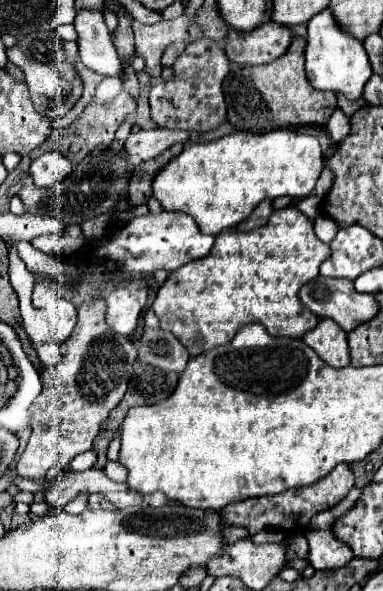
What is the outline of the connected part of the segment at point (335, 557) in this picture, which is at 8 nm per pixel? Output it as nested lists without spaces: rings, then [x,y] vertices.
[[[353,489],[339,505],[335,505],[335,509],[323,511],[311,519],[307,527],[307,541],[309,541],[307,563],[313,569],[321,569],[321,571],[339,569],[353,559],[351,549],[347,549],[347,545],[343,545],[341,541],[335,541],[331,533],[331,521],[350,511],[355,501],[361,497],[361,493],[363,489]]]

